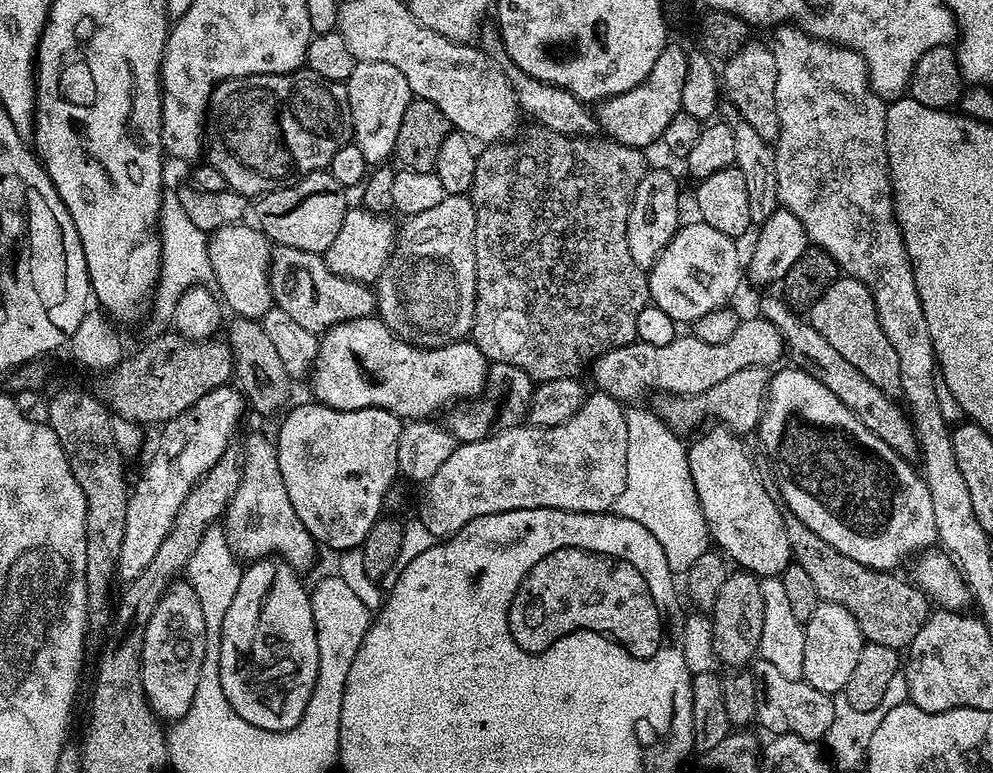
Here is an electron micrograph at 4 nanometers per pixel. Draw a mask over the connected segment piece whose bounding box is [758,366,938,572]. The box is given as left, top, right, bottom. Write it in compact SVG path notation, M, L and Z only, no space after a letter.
M795 366L787 367L769 379L768 398L758 429L778 484L780 480L778 496L783 507L806 522L822 542L830 542L846 558L854 558L854 562L862 562L862 566L876 572L892 572L907 556L929 551L937 543L938 526L934 523L934 502L930 502L930 490L923 475L882 442L878 434L866 430L818 378Z

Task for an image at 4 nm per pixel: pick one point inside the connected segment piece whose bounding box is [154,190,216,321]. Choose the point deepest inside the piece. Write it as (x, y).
(184, 259)

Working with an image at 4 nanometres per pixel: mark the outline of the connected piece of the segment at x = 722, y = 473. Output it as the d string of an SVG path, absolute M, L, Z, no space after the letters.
M727 426L715 427L704 433L693 444L687 445L690 472L700 499L700 509L706 518L709 537L714 541L715 547L743 571L750 572L757 578L780 576L788 569L789 564L793 563L790 538L780 513L781 505L773 493L773 497L768 493L769 485L762 482L753 453L748 453L747 446L740 441L743 439Z

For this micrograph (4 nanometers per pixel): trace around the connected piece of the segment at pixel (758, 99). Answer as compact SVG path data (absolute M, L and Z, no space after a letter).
M749 42L739 48L735 56L729 56L722 64L722 88L726 98L736 107L735 115L750 122L750 127L762 139L775 142L780 137L778 102L774 102L774 90L778 90L778 66L767 43Z

